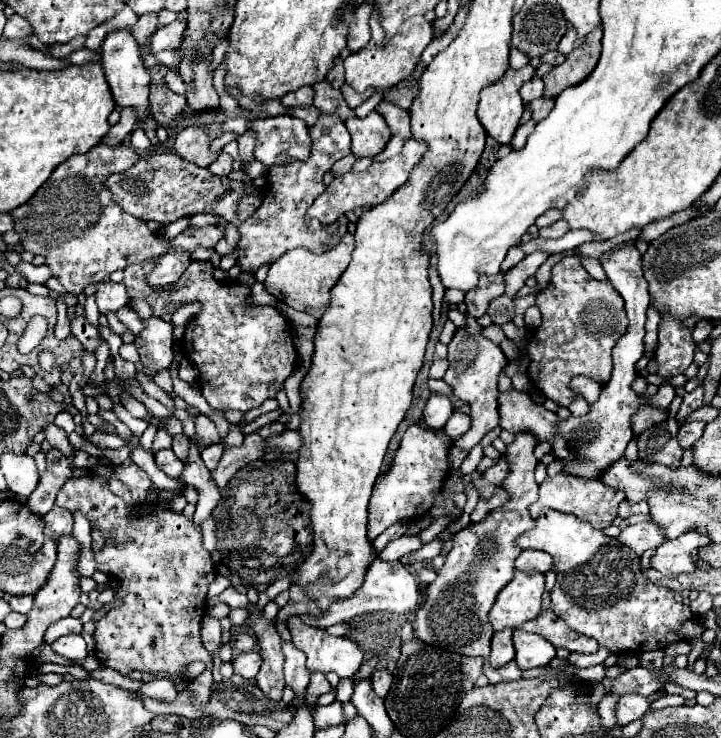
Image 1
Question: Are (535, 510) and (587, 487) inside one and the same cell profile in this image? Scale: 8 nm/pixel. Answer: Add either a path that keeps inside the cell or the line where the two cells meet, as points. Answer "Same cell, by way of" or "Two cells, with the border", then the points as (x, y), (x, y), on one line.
Same cell, by way of (572, 491)

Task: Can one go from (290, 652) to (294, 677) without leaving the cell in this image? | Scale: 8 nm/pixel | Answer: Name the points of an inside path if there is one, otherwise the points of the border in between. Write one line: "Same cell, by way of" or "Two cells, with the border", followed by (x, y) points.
Same cell, by way of (291, 666)

